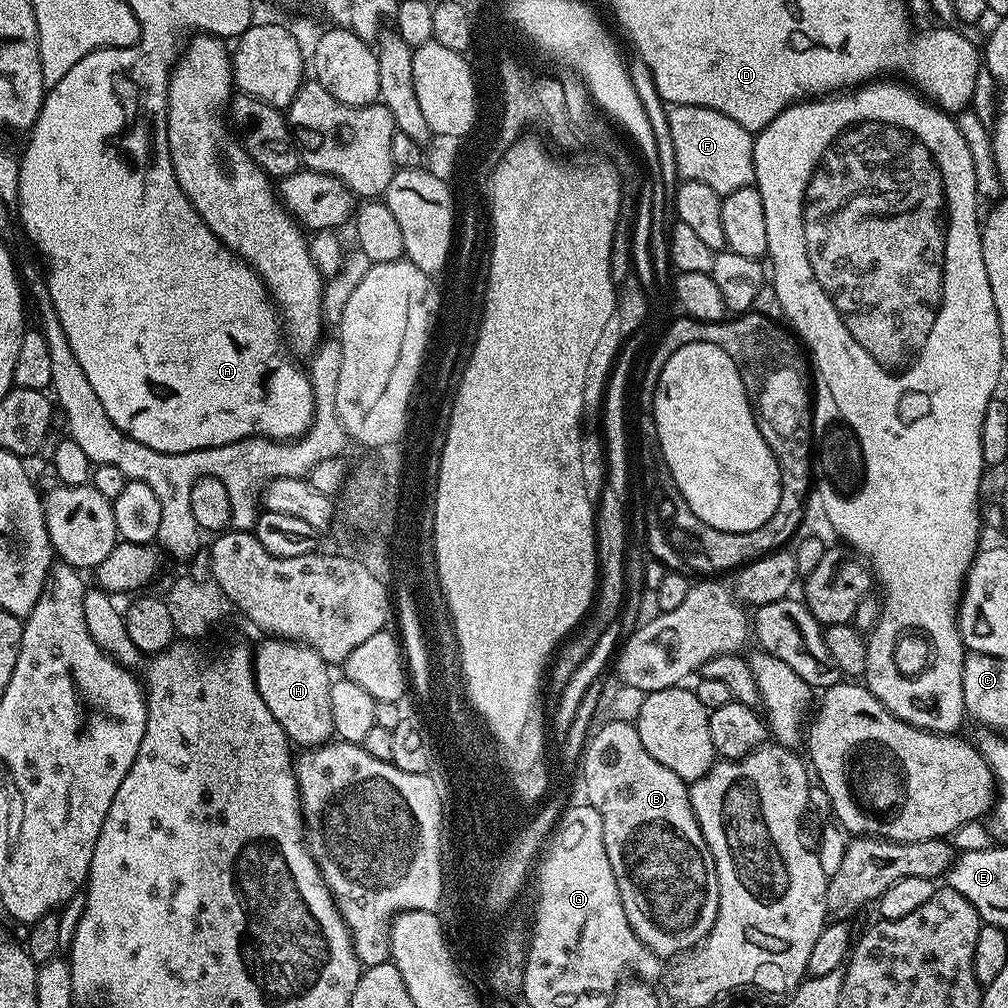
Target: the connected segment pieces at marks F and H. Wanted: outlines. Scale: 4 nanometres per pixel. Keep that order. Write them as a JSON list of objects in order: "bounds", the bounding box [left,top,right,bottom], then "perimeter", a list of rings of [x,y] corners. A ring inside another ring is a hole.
[{"bounds":[667,104,754,196],"perimeter":[[[689,104],[671,105],[667,109],[674,144],[675,161],[681,179],[705,182],[721,196],[749,187],[754,181],[753,135],[734,122],[729,115],[709,107]]]},{"bounds":[252,638,334,750],"perimeter":[[[264,638],[260,645],[255,645],[252,669],[256,675],[258,694],[262,694],[262,702],[266,702],[266,710],[278,718],[278,726],[288,736],[293,745],[307,750],[316,748],[319,744],[327,744],[334,736],[334,717],[330,714],[330,690],[334,679],[330,674],[330,666],[325,662],[318,650],[308,644],[299,644],[296,640],[283,638]]]}]

